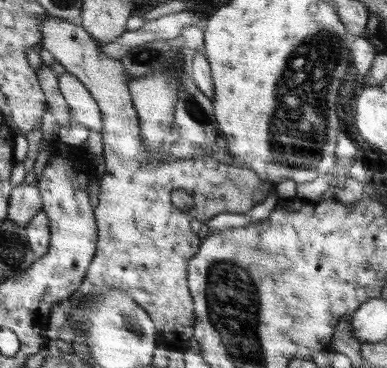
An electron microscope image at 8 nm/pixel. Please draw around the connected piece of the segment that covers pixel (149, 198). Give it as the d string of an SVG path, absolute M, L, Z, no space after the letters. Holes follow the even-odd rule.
M48 16L41 23L42 45L54 59L64 66L64 69L79 78L90 93L97 98L101 108L103 137L103 157L105 171L100 178L100 193L98 206L93 209L97 225L97 253L86 273L85 281L78 291L68 298L71 307L77 307L85 301L88 295L97 291L119 289L129 295L155 323L158 338L166 345L173 341L187 341L193 337L195 315L193 297L188 287L188 263L200 248L200 238L191 228L192 221L201 223L214 218L220 213L246 213L268 198L274 185L265 182L258 174L246 166L227 165L211 157L198 155L195 158L174 160L167 156L167 148L147 150L136 108L134 107L129 82L124 73L125 67L121 61L108 57L96 41L82 26L78 26L57 18ZM174 190L187 191L194 197L194 210L191 213L180 213L171 201Z

